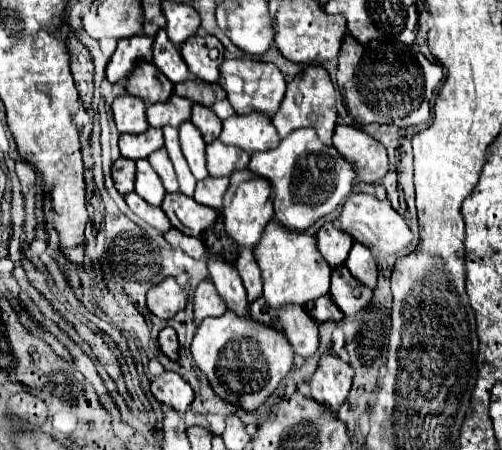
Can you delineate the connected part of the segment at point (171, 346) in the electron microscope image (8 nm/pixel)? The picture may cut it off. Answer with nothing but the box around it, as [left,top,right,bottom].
[159,328,179,360]

